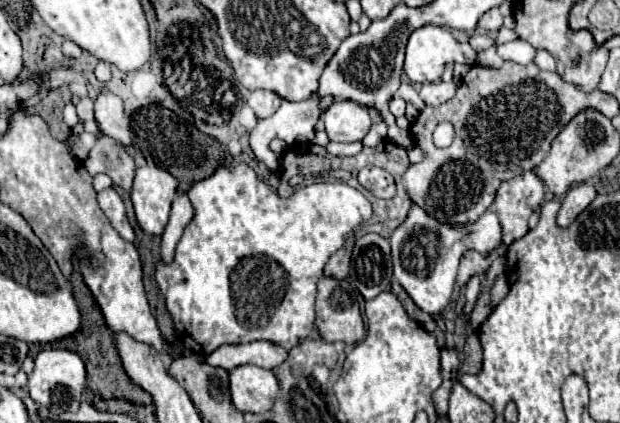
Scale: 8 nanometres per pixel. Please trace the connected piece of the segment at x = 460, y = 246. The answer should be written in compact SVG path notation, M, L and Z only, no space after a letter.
M413 204L405 222L391 234L389 242L393 252L395 280L407 290L407 294L421 310L439 314L449 304L461 256L467 250L477 250L487 256L497 244L501 244L501 226L493 210L487 210L479 220L471 224L441 224L423 208Z

